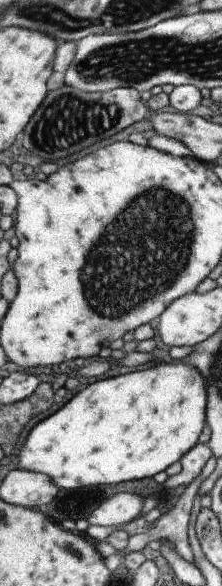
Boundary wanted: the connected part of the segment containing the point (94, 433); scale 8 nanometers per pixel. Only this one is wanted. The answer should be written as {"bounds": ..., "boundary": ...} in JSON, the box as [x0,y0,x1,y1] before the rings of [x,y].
{"bounds":[17,360,206,489],"boundary":[[[183,360],[101,379],[81,389],[61,409],[47,415],[29,431],[17,453],[17,470],[43,473],[57,489],[117,485],[152,477],[178,461],[197,443],[206,420],[206,392],[200,374]]]}

